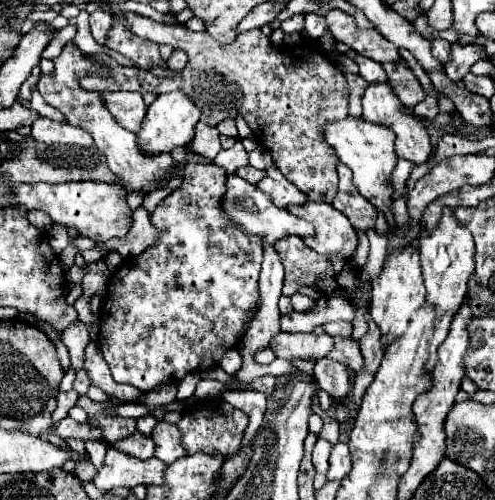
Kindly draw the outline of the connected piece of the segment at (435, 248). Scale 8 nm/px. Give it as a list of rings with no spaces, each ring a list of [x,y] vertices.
[[[444,208],[444,214],[438,222],[438,226],[434,230],[424,230],[420,234],[420,266],[422,266],[422,278],[424,278],[424,286],[426,286],[426,302],[436,310],[436,326],[434,326],[434,334],[430,338],[430,348],[428,348],[428,360],[426,360],[426,370],[430,372],[436,364],[436,350],[438,346],[446,340],[448,330],[450,330],[450,322],[454,318],[454,314],[458,312],[458,308],[464,302],[466,296],[466,282],[470,278],[470,274],[474,272],[474,240],[470,236],[470,232],[454,218],[454,214]]]

